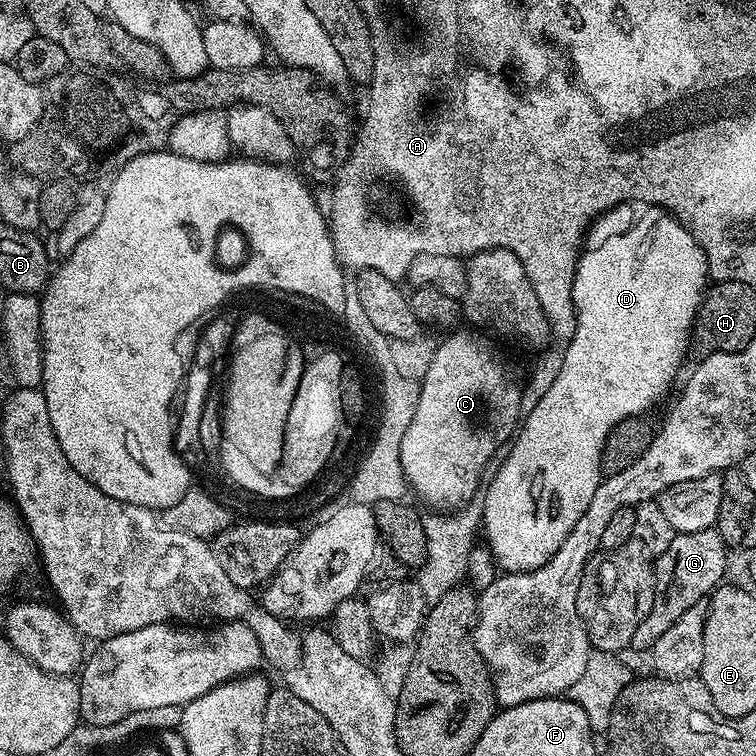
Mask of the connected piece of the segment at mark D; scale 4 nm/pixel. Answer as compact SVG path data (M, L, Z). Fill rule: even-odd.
M663 208L648 212L628 236L608 240L588 260L576 261L571 305L576 329L568 348L563 349L562 370L558 370L558 378L554 378L554 386L546 390L542 402L527 409L522 427L507 449L508 457L501 462L492 481L490 476L482 496L482 536L488 539L488 548L500 570L538 570L566 542L566 534L586 514L586 506L590 506L590 498L594 498L594 490L600 485L602 450L610 430L623 420L643 417L644 411L658 403L675 382L688 348L690 352L692 324L709 280L702 246Z

